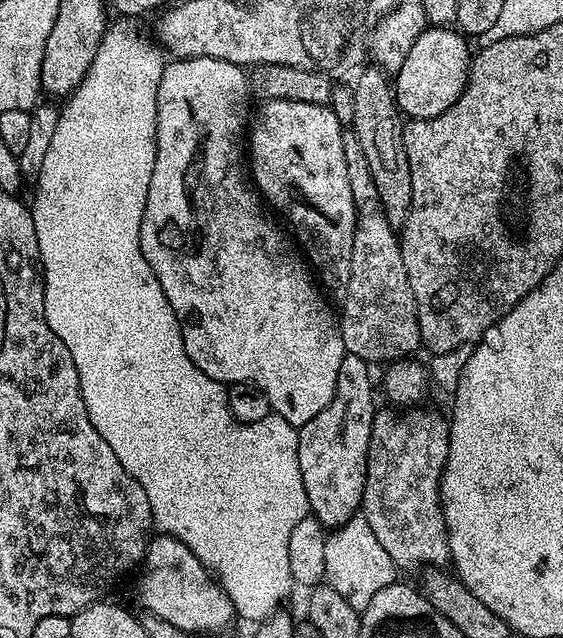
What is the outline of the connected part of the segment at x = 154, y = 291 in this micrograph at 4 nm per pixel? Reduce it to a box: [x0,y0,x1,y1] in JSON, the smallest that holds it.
[30,18,309,622]

